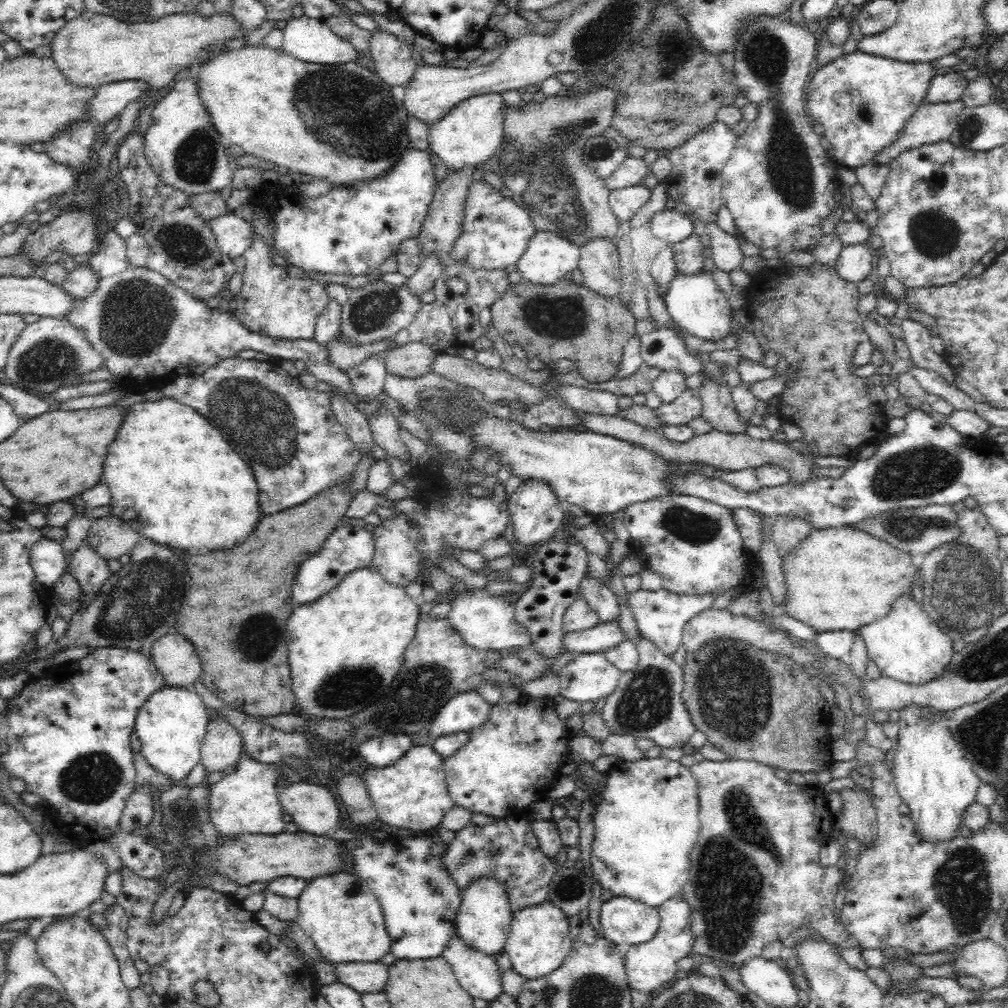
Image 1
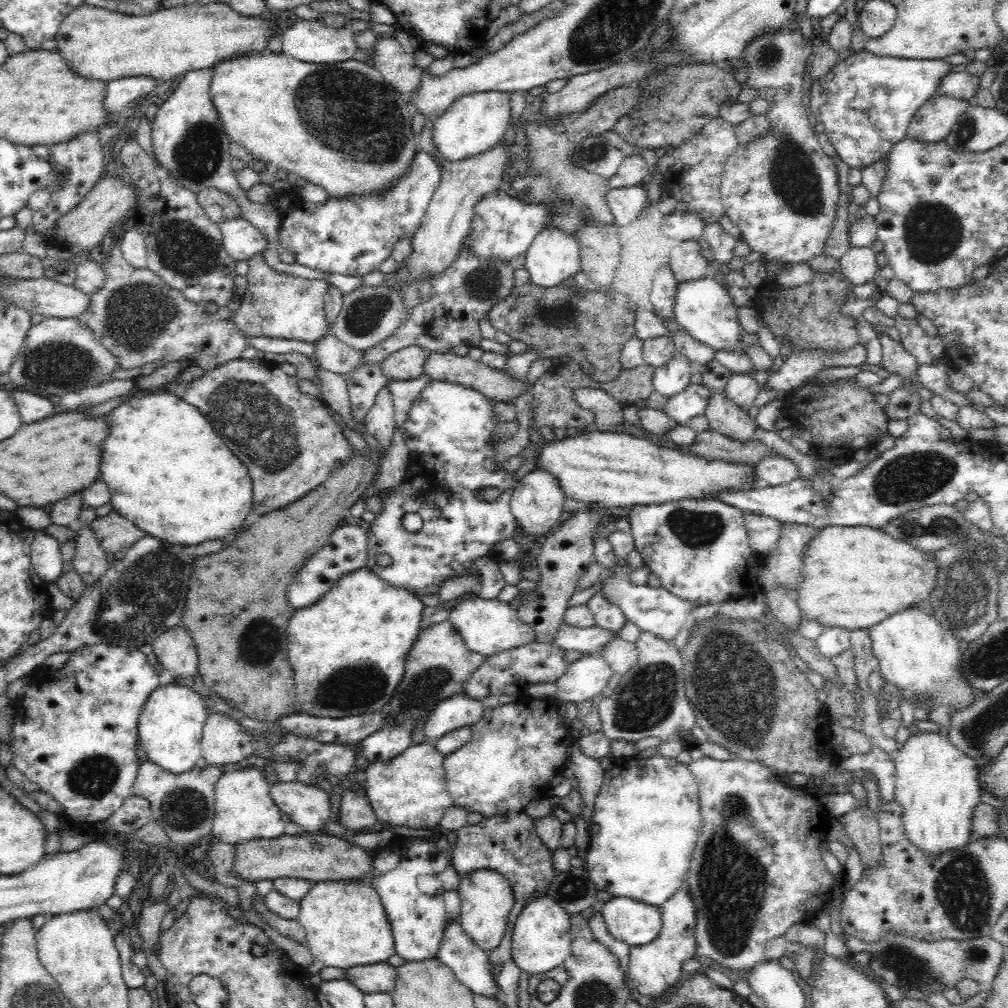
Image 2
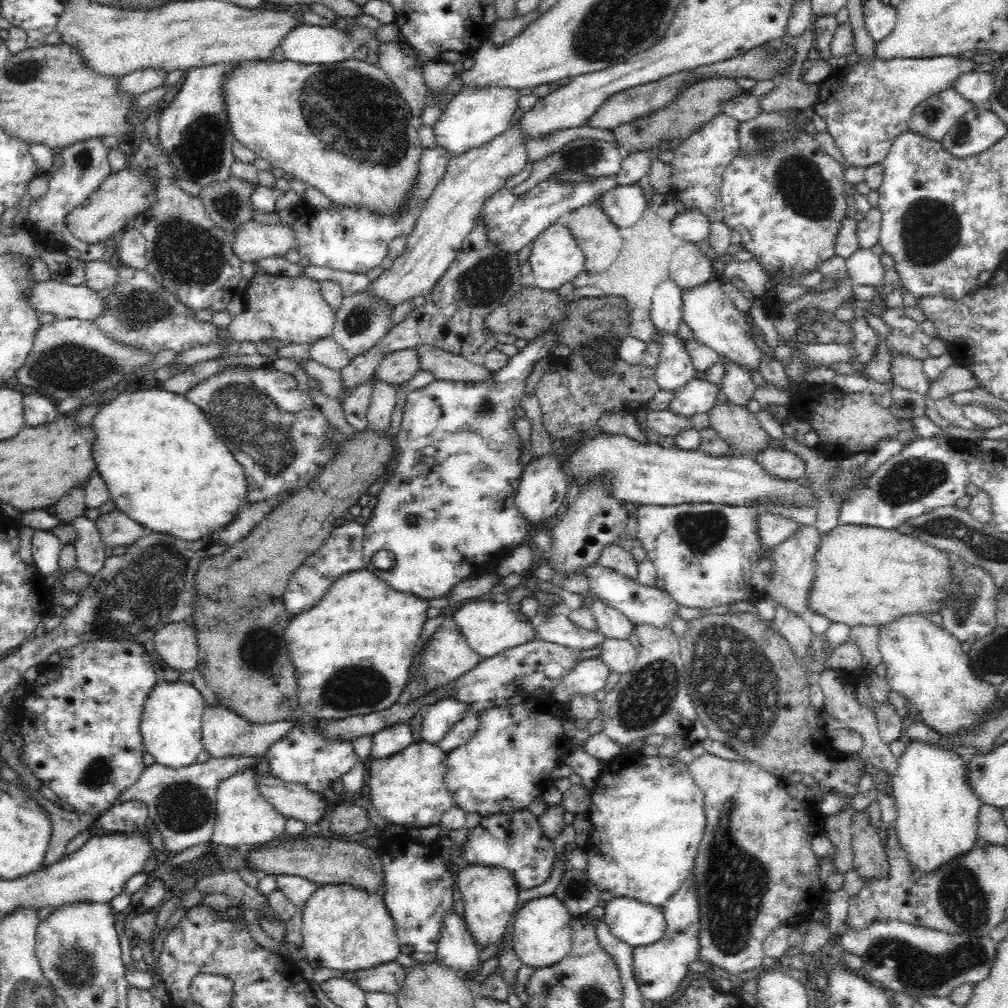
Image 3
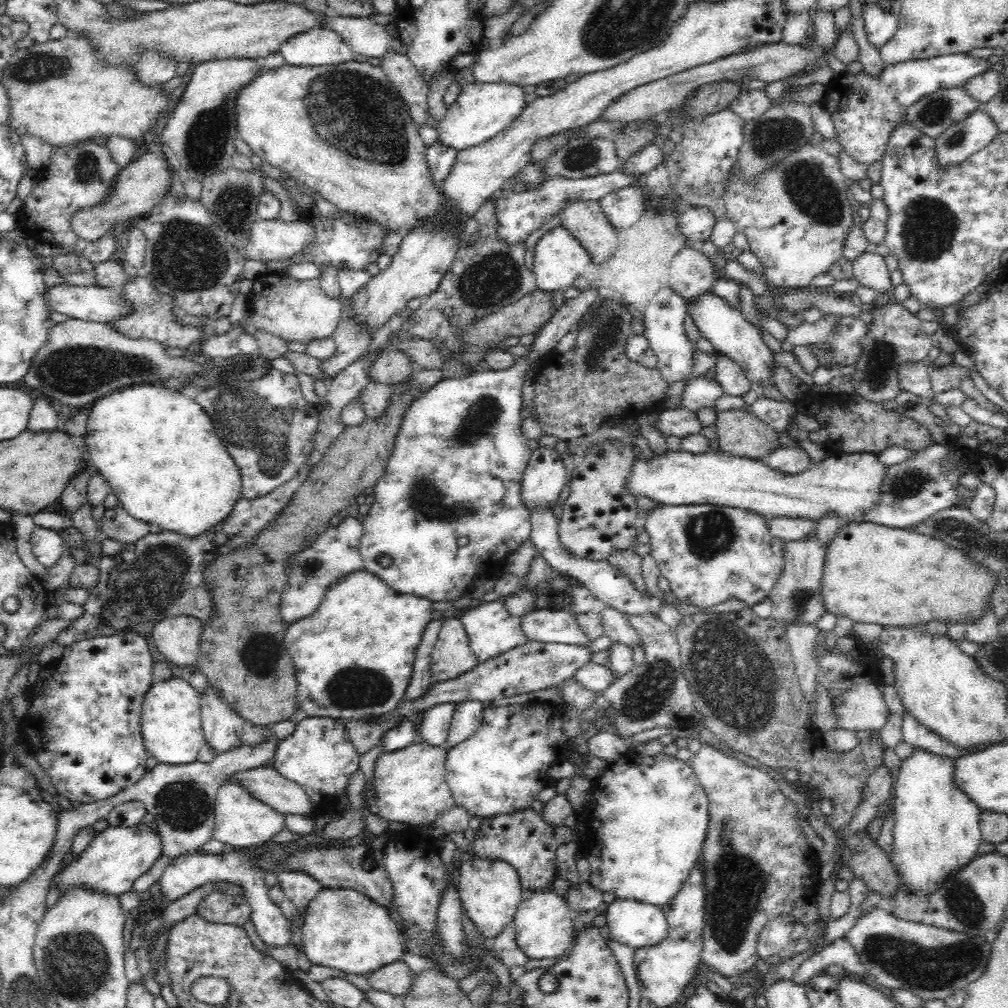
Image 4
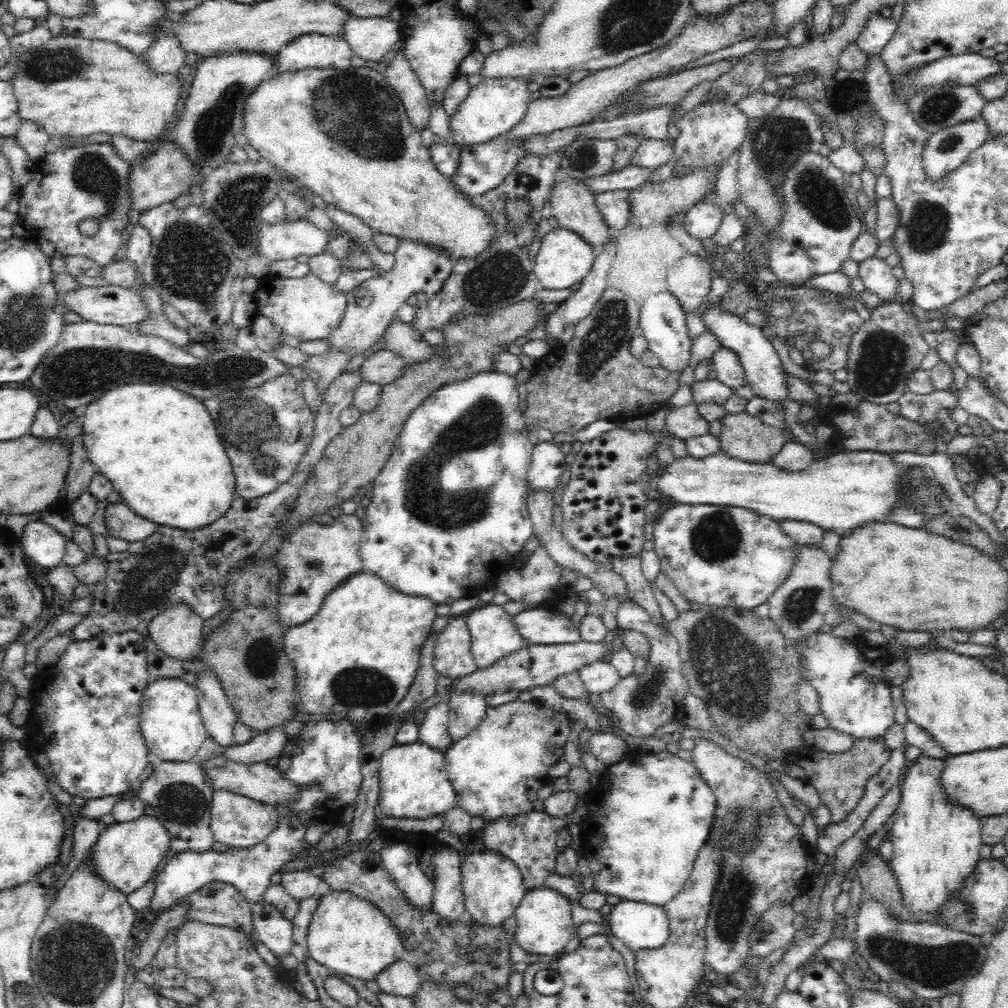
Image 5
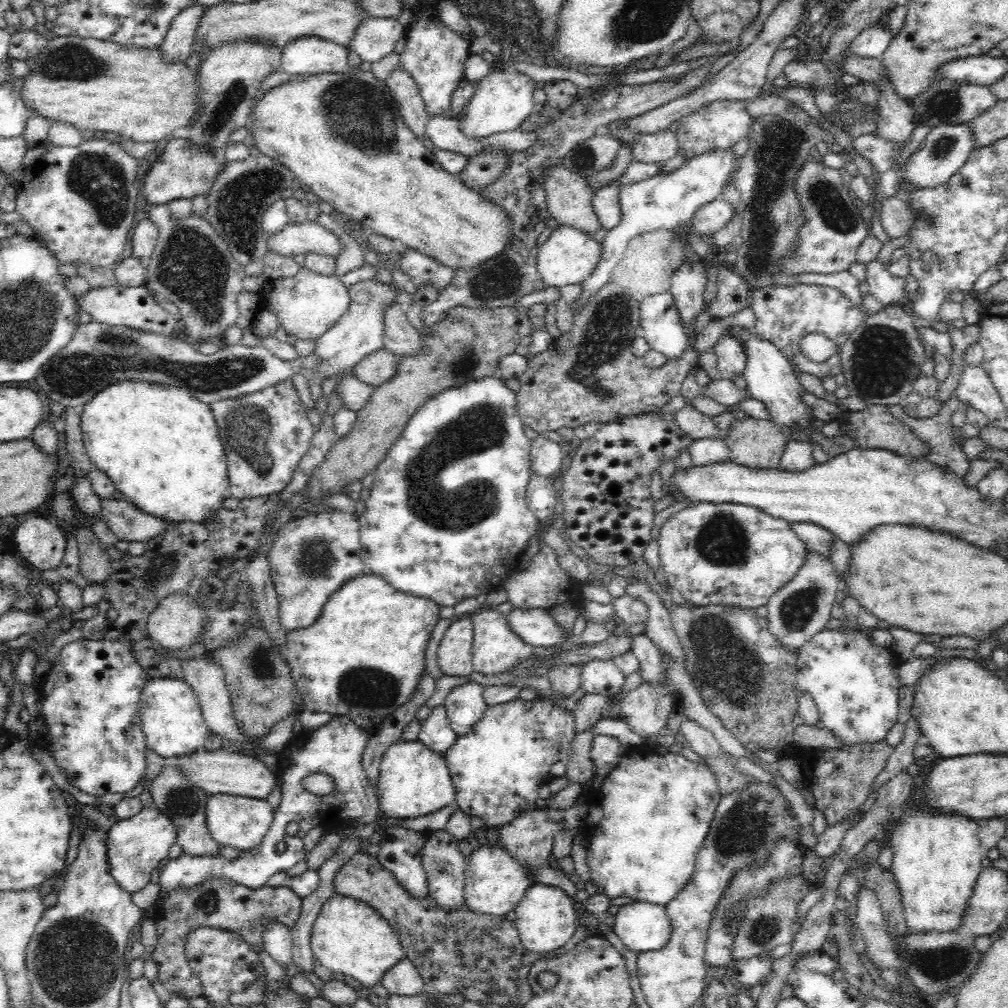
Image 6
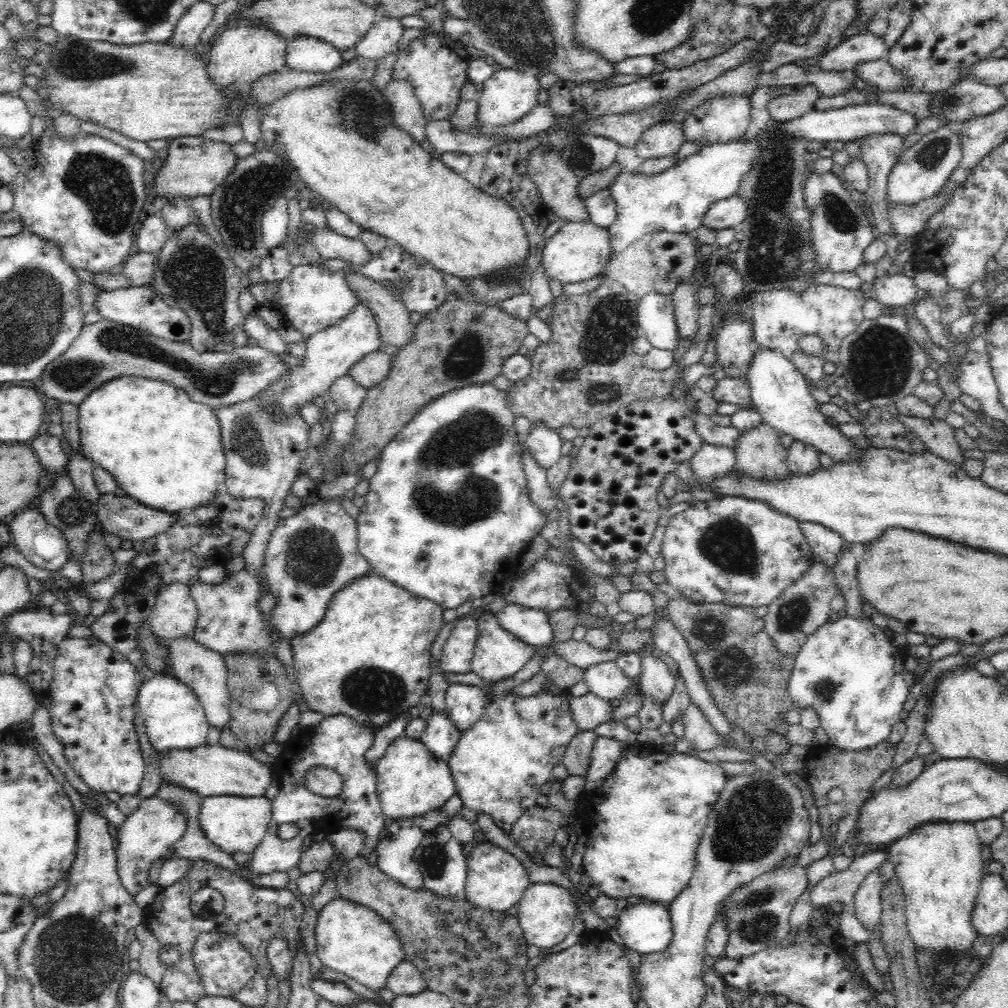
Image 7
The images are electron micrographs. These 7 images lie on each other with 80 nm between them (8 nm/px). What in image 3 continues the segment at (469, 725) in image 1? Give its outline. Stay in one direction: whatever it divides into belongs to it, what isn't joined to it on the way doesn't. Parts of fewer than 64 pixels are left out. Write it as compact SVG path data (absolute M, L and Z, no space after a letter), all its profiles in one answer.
M444 698L429 705L423 711L422 740L436 745L436 742L440 742L454 724L460 722L468 711L474 709L473 705L468 702L460 702L455 698Z

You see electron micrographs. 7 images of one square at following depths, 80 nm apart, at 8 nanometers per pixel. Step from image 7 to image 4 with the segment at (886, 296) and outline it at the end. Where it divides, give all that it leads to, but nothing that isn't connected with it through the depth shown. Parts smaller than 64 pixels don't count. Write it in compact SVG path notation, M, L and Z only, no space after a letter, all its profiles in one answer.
M864 251L851 261L853 278L862 286L878 292L892 290L890 275L884 257L873 251Z

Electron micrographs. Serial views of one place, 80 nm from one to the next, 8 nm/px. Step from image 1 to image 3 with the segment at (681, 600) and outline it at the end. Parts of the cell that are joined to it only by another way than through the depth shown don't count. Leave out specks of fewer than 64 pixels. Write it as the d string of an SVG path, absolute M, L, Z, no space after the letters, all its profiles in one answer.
M598 563L586 567L584 572L589 582L589 590L604 604L622 612L634 625L652 625L658 629L671 629L673 619L679 615L679 604L663 588L642 585L637 579L628 578Z

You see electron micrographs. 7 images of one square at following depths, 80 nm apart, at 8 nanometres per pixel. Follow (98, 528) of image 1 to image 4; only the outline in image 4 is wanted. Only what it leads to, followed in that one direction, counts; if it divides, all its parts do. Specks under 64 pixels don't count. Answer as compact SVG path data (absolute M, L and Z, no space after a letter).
M119 504L106 509L98 524L105 538L116 540L121 544L134 544L136 540L153 531L148 523L132 518Z

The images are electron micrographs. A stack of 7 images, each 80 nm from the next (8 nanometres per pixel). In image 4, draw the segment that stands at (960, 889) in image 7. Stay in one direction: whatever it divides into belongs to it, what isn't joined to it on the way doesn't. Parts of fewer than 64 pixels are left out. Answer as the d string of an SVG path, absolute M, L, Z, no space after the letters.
M914 748L912 754L901 761L896 780L892 782L894 795L889 804L894 809L896 825L893 851L889 858L895 864L895 868L898 868L897 873L910 893L934 893L947 877L960 871L964 864L968 864L968 861L980 854L979 845L983 839L979 817L982 811L959 786L955 785L954 773L954 758Z

